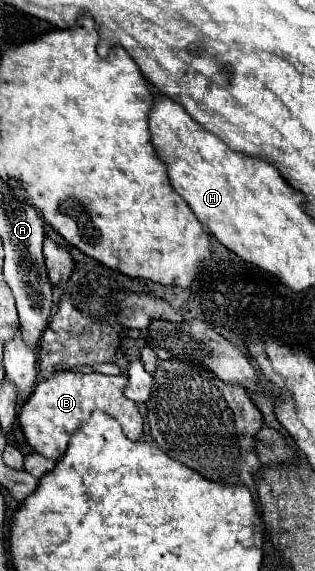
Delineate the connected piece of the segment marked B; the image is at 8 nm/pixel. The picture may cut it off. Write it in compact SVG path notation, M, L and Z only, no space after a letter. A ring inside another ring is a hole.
M56 371L54 377L44 379L36 385L34 393L22 405L22 411L18 415L18 421L20 421L20 427L22 427L22 433L28 441L28 445L36 453L40 453L52 461L58 461L66 453L72 433L96 409L112 415L122 425L126 437L136 441L142 435L144 421L142 421L142 415L140 415L136 403L124 395L126 385L128 385L126 375L112 377L112 375L102 375L102 373Z

